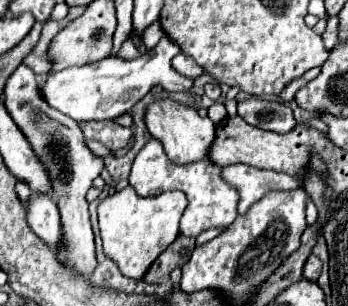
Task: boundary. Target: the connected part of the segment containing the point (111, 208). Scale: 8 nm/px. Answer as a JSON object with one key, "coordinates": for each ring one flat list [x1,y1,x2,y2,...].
{"coordinates":[[132,186,104,198,98,204,100,234,104,242,104,254,116,262,124,276,140,280,158,254,176,240,178,222,186,208,186,196,182,192,164,192,154,198,142,198]]}

